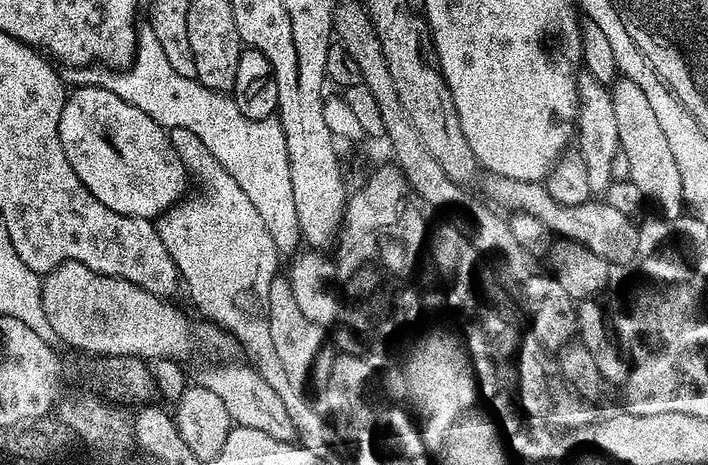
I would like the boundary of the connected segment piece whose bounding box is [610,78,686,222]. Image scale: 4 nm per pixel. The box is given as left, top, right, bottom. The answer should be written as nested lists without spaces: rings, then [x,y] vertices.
[[[620,78],[611,85],[612,101],[614,102],[614,119],[618,125],[619,155],[622,164],[628,167],[627,179],[642,190],[645,201],[653,204],[655,211],[663,219],[675,222],[680,219],[686,205],[682,194],[682,174],[678,174],[678,161],[670,150],[670,141],[662,131],[662,125],[650,107],[646,94],[642,94],[642,86],[627,78]]]

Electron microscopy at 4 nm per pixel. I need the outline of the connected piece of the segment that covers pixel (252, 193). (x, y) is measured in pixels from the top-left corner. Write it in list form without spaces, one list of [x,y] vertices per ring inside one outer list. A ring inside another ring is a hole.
[[[148,22],[137,27],[136,57],[127,68],[113,70],[103,64],[68,66],[63,69],[62,79],[68,86],[98,86],[110,90],[118,94],[118,98],[130,102],[130,106],[138,106],[142,114],[150,114],[150,118],[166,130],[194,130],[194,134],[202,138],[206,150],[226,166],[226,174],[230,174],[230,178],[242,186],[246,198],[254,202],[254,210],[262,214],[262,222],[266,222],[266,230],[270,230],[270,238],[274,238],[277,253],[292,254],[301,247],[298,210],[294,210],[294,186],[290,186],[286,134],[282,134],[279,119],[246,118],[231,95],[202,86],[195,76],[182,77],[170,66]]]

